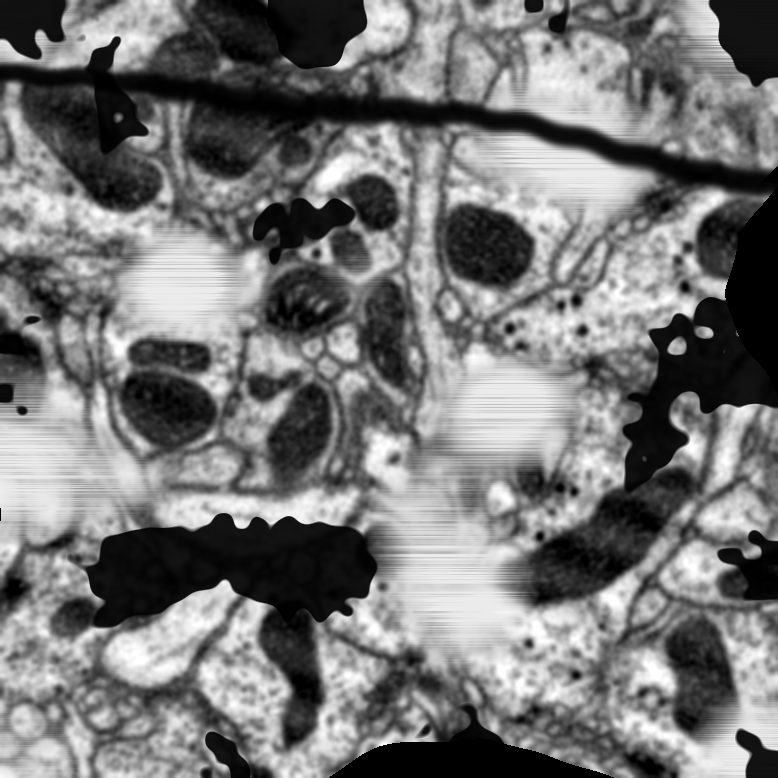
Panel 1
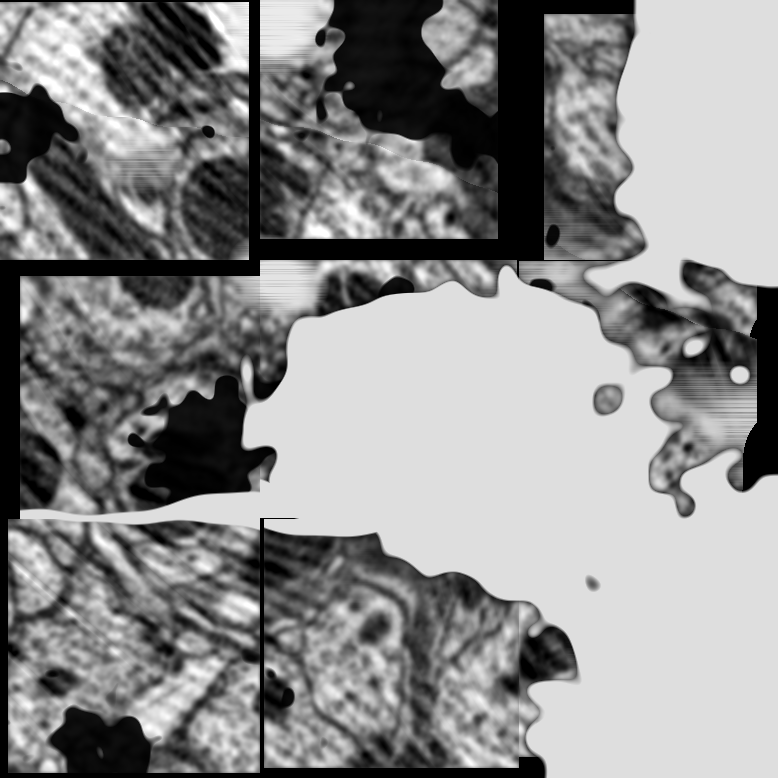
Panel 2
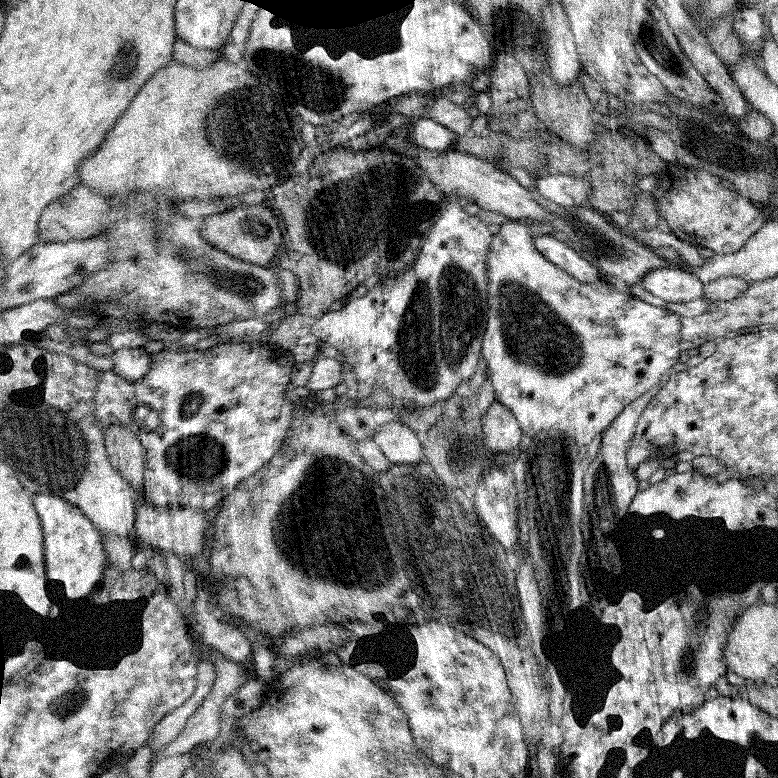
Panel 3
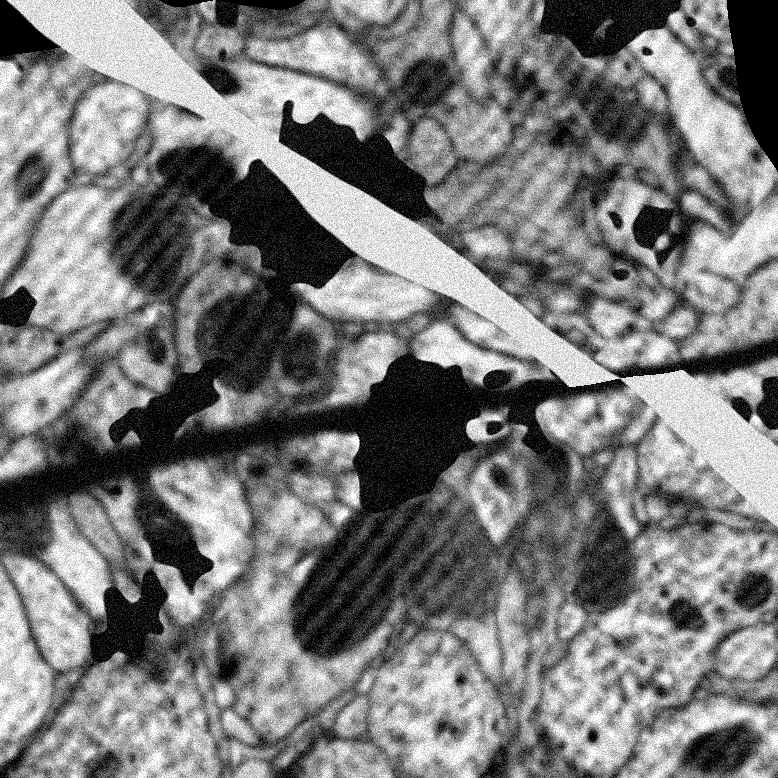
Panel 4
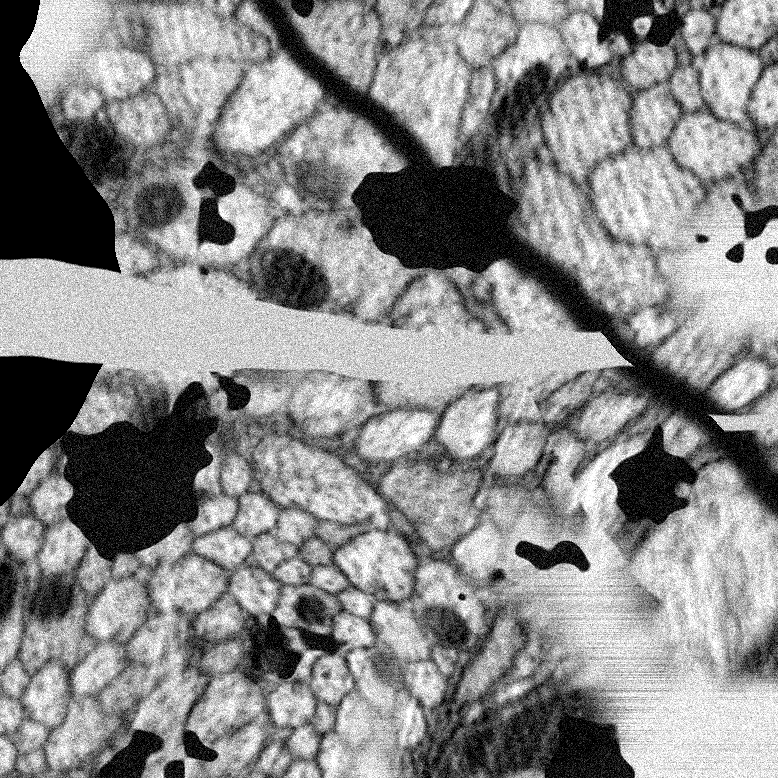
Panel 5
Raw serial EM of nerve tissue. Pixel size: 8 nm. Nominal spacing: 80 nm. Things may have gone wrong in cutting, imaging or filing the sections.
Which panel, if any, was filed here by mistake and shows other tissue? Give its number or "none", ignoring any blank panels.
5

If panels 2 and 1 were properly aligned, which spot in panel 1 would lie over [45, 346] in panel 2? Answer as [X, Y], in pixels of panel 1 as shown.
[10, 245]

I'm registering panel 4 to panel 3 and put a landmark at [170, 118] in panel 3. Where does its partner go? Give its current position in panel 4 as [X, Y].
[84, 235]

